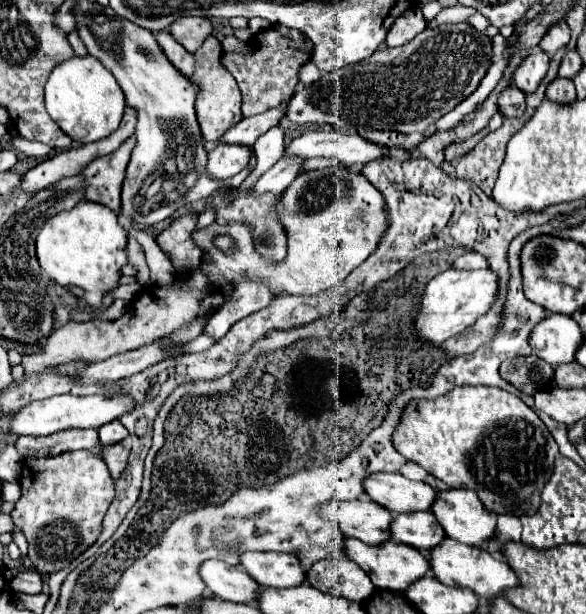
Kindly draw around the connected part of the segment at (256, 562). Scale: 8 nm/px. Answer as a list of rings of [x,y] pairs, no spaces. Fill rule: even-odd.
[[[245,552],[241,566],[261,586],[291,588],[305,582],[305,572],[293,554],[281,552]]]

